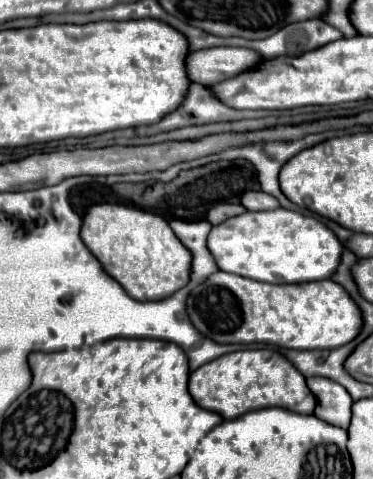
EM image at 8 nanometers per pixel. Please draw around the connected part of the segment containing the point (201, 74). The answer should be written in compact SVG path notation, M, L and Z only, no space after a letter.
M211 47L203 51L191 51L185 59L187 77L191 83L215 85L231 75L239 75L249 67L261 63L261 57L251 49L239 47Z

